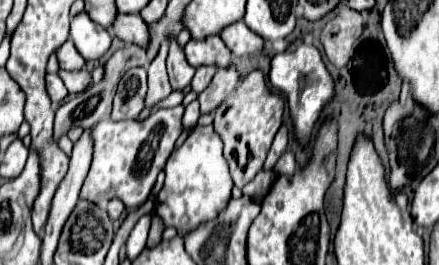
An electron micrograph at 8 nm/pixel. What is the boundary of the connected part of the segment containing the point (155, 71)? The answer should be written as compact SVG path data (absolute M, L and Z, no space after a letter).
M171 34L161 45L157 57L151 61L147 73L149 73L149 91L147 91L147 107L155 105L157 101L165 99L173 89L169 85L169 77L167 77L167 69L165 69L165 57L168 55L169 41L174 36Z

